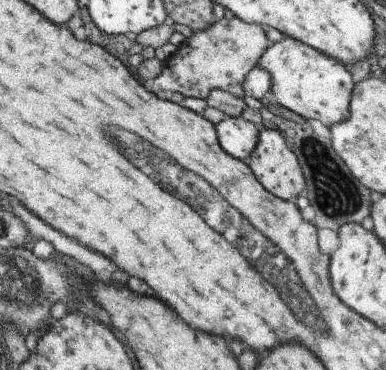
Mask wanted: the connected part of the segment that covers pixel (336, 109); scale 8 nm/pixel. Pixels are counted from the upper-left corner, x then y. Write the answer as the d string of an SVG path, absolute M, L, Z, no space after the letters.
M283 37L280 42L270 43L268 49L263 53L262 60L258 62L258 68L265 70L271 77L271 91L275 94L275 99L280 107L297 113L307 120L319 121L320 124L327 125L327 128L347 119L354 82L349 67L343 65L341 61L335 61L333 57L329 57L297 39Z

